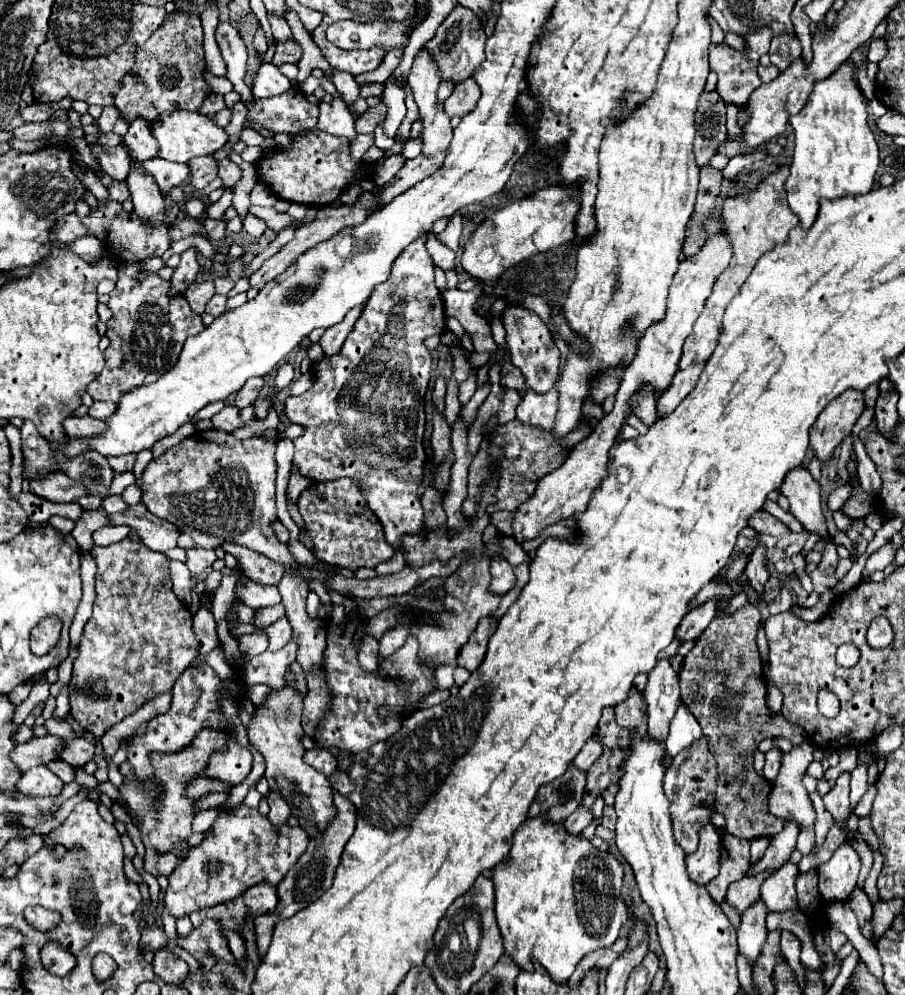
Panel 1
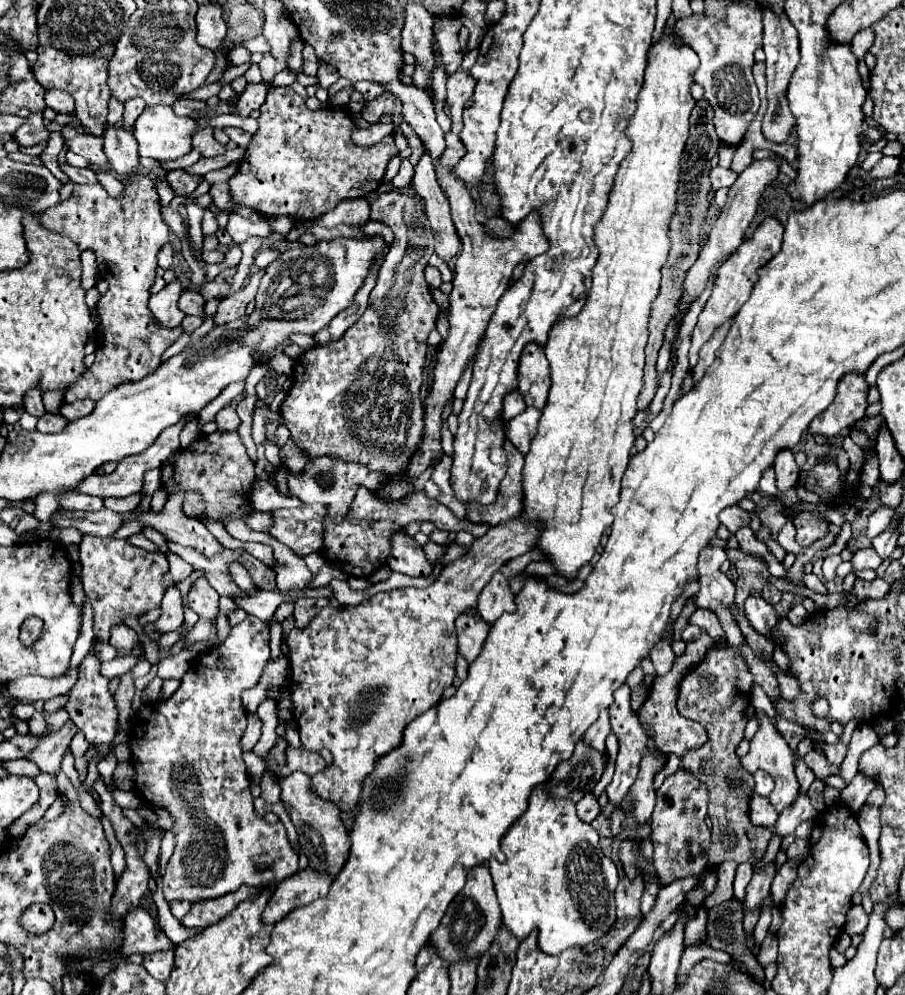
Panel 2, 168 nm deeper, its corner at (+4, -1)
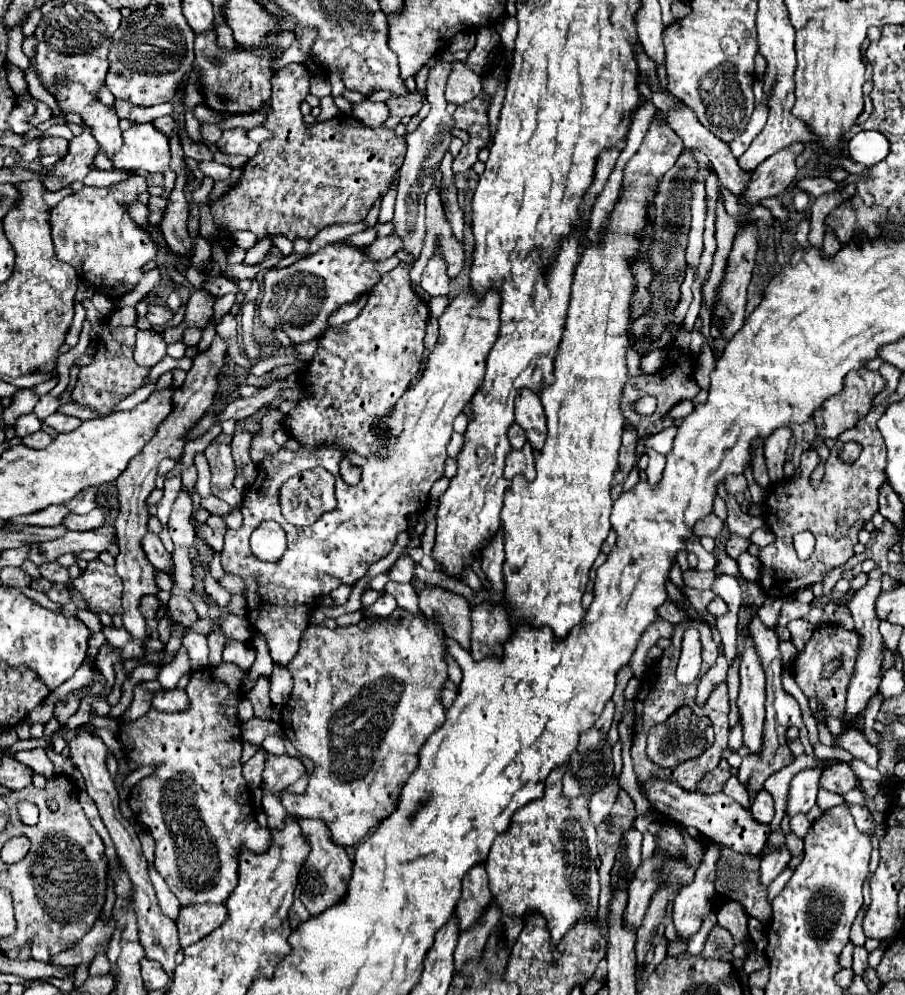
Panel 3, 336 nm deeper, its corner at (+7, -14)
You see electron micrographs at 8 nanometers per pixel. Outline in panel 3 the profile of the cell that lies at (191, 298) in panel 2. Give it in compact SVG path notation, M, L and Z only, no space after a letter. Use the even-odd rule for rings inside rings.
M150 306L146 318L148 318L150 324L154 324L154 326L166 326L166 324L174 318L174 312L170 312L168 306Z

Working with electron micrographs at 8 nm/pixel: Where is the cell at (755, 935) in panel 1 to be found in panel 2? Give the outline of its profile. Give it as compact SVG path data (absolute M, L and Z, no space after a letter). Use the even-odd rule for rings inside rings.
M775 865L773 867L765 867L765 871L755 871L753 873L753 879L751 879L749 887L747 887L747 897L743 901L743 907L753 909L753 907L761 905L761 901L769 895L771 881L773 881L775 873L777 873Z

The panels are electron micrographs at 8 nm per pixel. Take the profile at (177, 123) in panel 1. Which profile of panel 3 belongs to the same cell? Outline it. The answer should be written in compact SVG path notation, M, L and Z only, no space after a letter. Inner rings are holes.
M132 124L124 134L124 146L118 156L112 156L110 162L120 170L134 172L160 172L164 174L164 188L170 196L176 180L176 172L170 168L170 146L168 136L154 128L154 124Z

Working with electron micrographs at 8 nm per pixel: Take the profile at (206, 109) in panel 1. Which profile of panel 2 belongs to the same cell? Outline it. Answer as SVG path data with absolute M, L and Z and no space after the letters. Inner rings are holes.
M179 99L177 103L173 103L173 111L177 115L191 115L193 111L199 111L205 107L205 101L191 101L191 99Z

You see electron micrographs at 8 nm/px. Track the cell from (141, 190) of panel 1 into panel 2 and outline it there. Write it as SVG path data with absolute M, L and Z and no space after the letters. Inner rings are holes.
M107 125L103 139L105 139L105 155L109 159L109 165L121 179L139 171L137 141L131 135L131 131L127 131L121 125Z

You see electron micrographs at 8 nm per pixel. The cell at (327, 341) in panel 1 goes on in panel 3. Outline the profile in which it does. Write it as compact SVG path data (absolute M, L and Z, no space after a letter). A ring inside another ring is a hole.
M386 236L386 238L376 238L370 246L364 248L364 254L374 260L374 262L380 262L380 260L386 260L390 256L396 254L396 250L402 248L402 242L396 238L396 236Z

